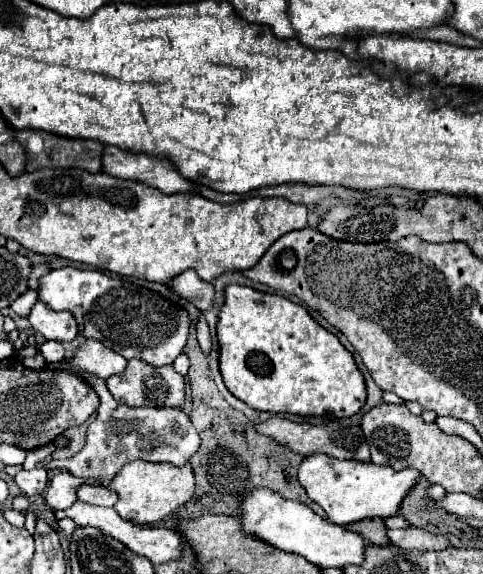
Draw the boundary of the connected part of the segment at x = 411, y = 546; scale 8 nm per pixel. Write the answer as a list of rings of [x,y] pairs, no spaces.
[[[406,528],[406,530],[388,530],[388,538],[400,550],[422,550],[422,552],[438,552],[448,550],[452,544],[446,536],[432,534],[424,528]]]

